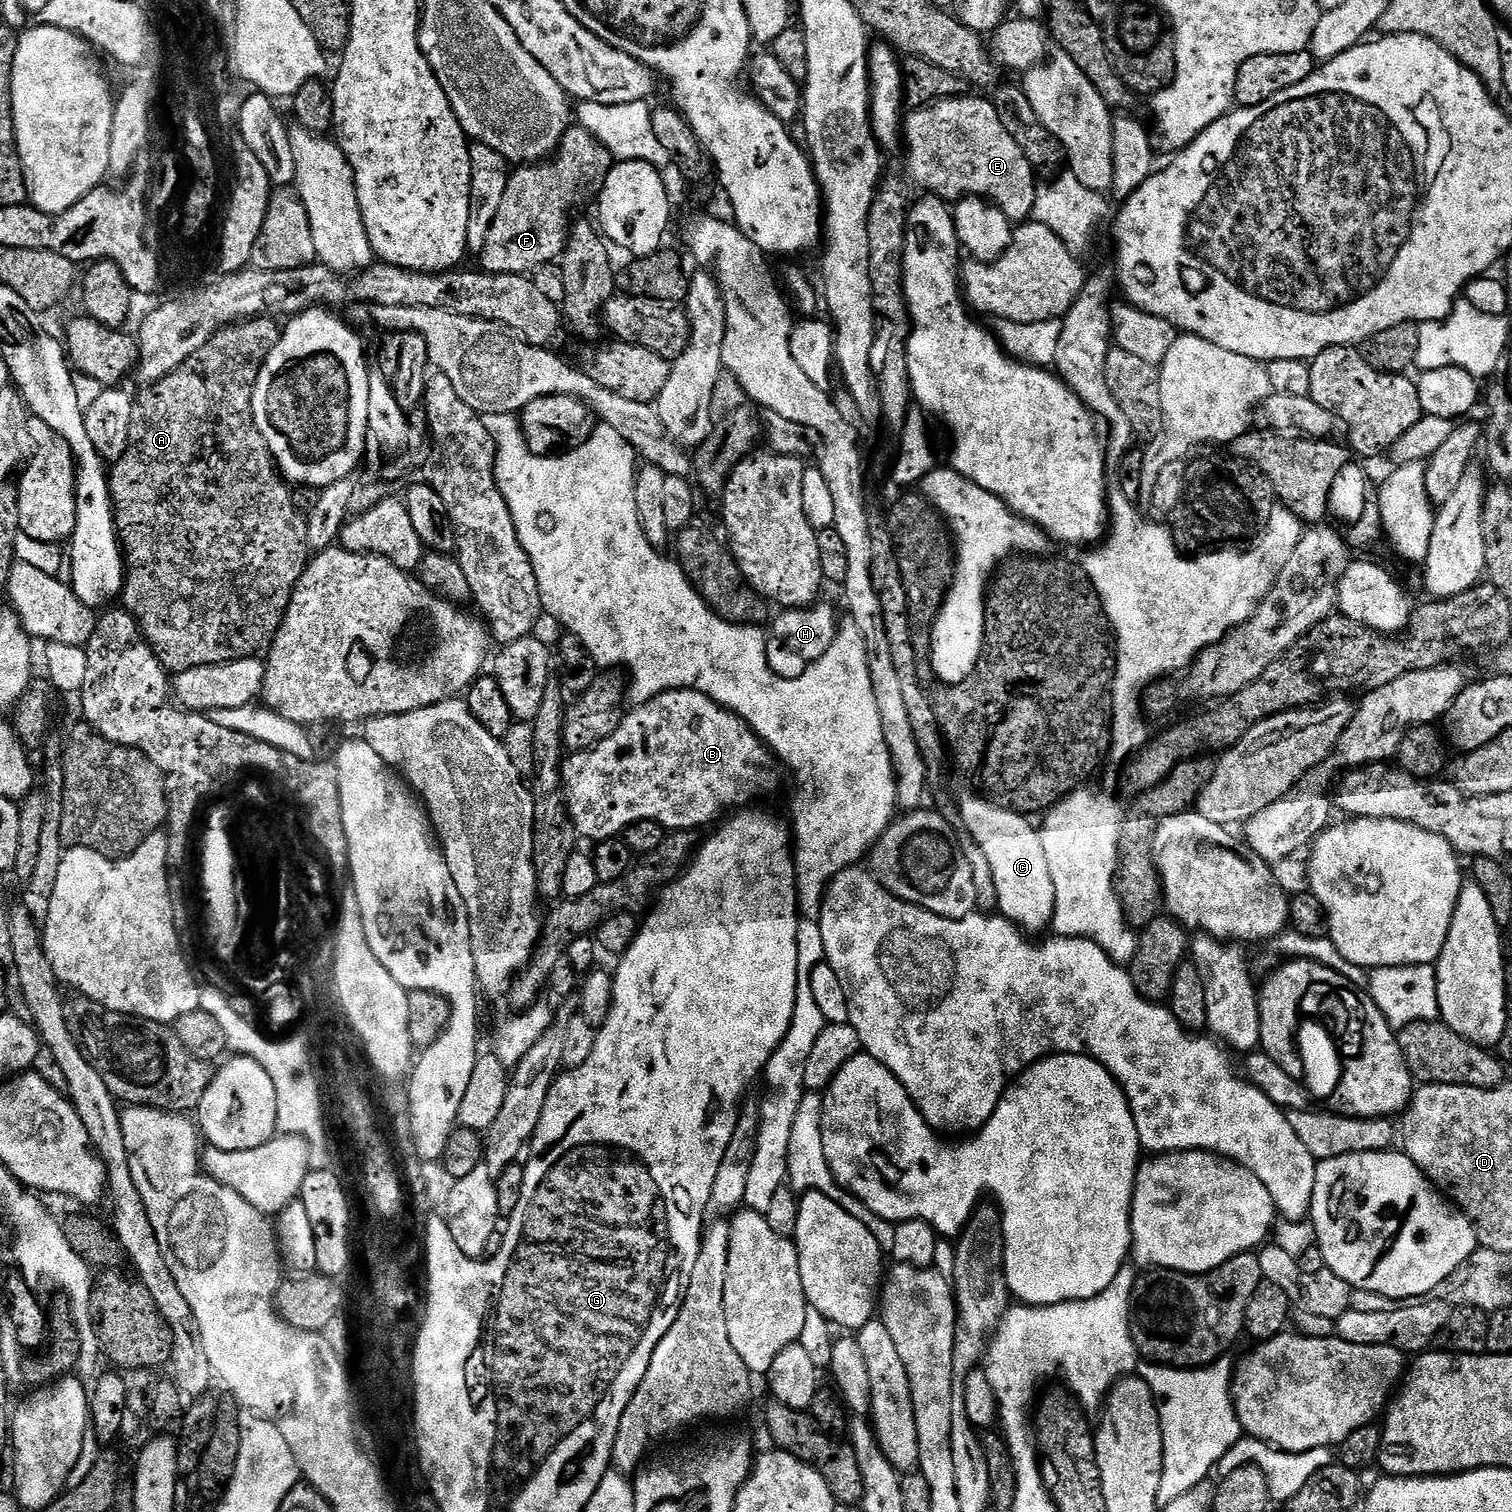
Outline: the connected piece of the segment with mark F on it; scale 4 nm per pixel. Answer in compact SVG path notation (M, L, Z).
M569 126L560 139L560 146L554 155L535 164L525 164L517 167L508 177L506 194L502 194L502 203L498 205L498 214L494 214L494 224L490 226L490 234L486 234L486 242L478 254L479 267L483 271L493 274L532 274L535 268L543 264L559 261L564 254L564 247L568 241L570 219L568 211L576 204L580 196L580 188L588 184L599 185L603 177L607 176L610 167L610 157L606 149L596 143L591 134L579 126Z

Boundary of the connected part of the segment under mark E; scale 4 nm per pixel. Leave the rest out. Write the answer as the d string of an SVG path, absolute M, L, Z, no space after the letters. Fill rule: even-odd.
M953 94L909 111L902 120L902 144L905 149L908 147L908 176L918 187L925 188L925 193L938 196L945 202L959 202L970 196L979 196L981 200L995 204L1008 220L1024 222L1031 217L1038 177L1026 154L1022 154L1022 146L1018 146L1012 132L1002 126L991 99Z

